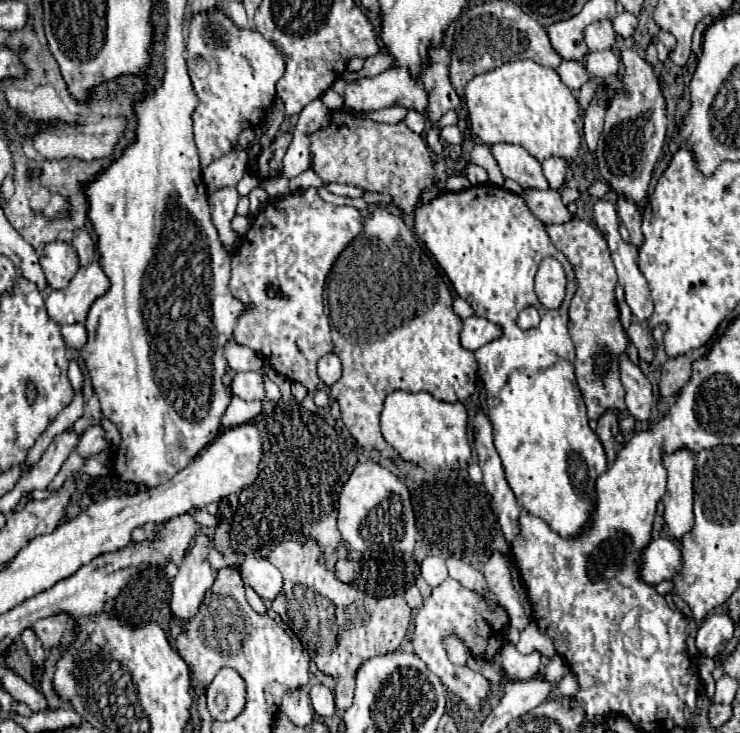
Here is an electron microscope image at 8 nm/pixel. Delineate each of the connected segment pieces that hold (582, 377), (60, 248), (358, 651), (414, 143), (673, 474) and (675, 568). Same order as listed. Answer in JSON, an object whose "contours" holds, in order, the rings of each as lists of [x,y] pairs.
{"contours":[[[[572,218],[570,222],[564,224],[550,224],[546,226],[546,232],[554,244],[554,248],[558,248],[574,266],[574,274],[576,274],[576,294],[570,302],[570,336],[572,342],[576,346],[576,380],[582,392],[582,398],[586,402],[588,408],[588,418],[598,420],[606,410],[616,410],[622,412],[626,410],[624,404],[624,388],[620,382],[620,372],[618,372],[618,356],[622,352],[626,352],[626,332],[620,326],[620,318],[618,318],[618,306],[616,306],[616,296],[614,296],[614,288],[616,288],[616,268],[612,264],[610,258],[610,250],[606,246],[606,240],[602,238],[602,234],[588,222],[580,220],[580,218]]],[[[50,242],[42,250],[40,266],[46,274],[46,280],[50,288],[62,290],[68,286],[68,282],[78,272],[78,254],[76,250],[66,242]]],[[[310,538],[306,542],[280,542],[268,560],[284,574],[284,590],[274,598],[272,608],[296,632],[318,670],[336,678],[335,706],[347,710],[353,703],[358,666],[370,656],[394,652],[400,646],[410,624],[410,606],[402,596],[372,598],[336,580],[324,566],[318,544]]],[[[338,110],[332,114],[330,126],[312,134],[310,152],[312,168],[324,182],[352,184],[366,192],[390,194],[404,214],[412,214],[422,204],[420,194],[434,186],[432,154],[422,136],[408,130],[402,122],[380,124]]],[[[690,450],[664,454],[668,470],[668,490],[664,496],[664,519],[672,538],[680,540],[694,526],[692,478],[696,456]]],[[[652,538],[642,550],[642,580],[646,584],[658,584],[662,580],[674,578],[682,570],[682,554],[672,540]]]]}

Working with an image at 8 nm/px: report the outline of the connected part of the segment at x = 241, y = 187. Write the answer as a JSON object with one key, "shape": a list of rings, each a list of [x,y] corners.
{"shape":[[[246,174],[240,182],[238,182],[238,192],[240,192],[240,196],[246,196],[254,186],[258,186],[260,184],[260,180],[256,178],[256,176],[250,176],[250,174]]]}

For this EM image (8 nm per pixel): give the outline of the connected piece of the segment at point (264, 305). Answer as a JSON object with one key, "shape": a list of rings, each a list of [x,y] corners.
{"shape":[[[308,188],[306,192],[294,192],[284,198],[268,202],[262,212],[254,218],[252,228],[242,238],[238,252],[232,256],[232,278],[230,290],[236,298],[246,304],[252,304],[252,310],[240,316],[234,338],[238,344],[244,344],[258,352],[268,366],[272,366],[278,374],[286,376],[292,382],[300,382],[308,388],[308,392],[316,392],[320,384],[316,374],[316,362],[320,356],[334,350],[330,338],[330,322],[324,314],[324,282],[340,252],[362,232],[362,216],[354,206],[334,206],[324,202],[316,188]]]}

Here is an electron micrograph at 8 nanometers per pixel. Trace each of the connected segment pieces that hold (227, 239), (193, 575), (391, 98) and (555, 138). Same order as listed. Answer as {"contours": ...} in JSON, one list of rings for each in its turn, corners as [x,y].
{"contours":[[[[226,186],[216,190],[214,194],[210,194],[208,202],[210,202],[210,210],[212,210],[212,222],[218,230],[220,242],[224,244],[224,250],[232,256],[236,246],[238,246],[238,234],[232,230],[230,222],[236,216],[236,204],[238,204],[238,192],[234,186]]],[[[198,534],[172,582],[170,606],[172,606],[172,612],[182,622],[190,622],[198,614],[198,608],[206,592],[214,584],[214,572],[208,564],[210,548],[212,548],[212,540],[208,536]]],[[[388,68],[386,72],[382,72],[378,76],[348,82],[346,94],[344,94],[344,104],[356,112],[382,110],[382,108],[386,108],[386,104],[402,104],[404,108],[424,112],[426,104],[428,104],[428,96],[426,96],[426,90],[422,88],[422,82],[418,78],[412,78],[408,68]]],[[[532,60],[502,64],[496,70],[474,76],[466,86],[468,116],[474,134],[488,146],[516,144],[526,148],[538,162],[558,156],[566,162],[574,160],[580,150],[580,106],[560,76]]]]}

